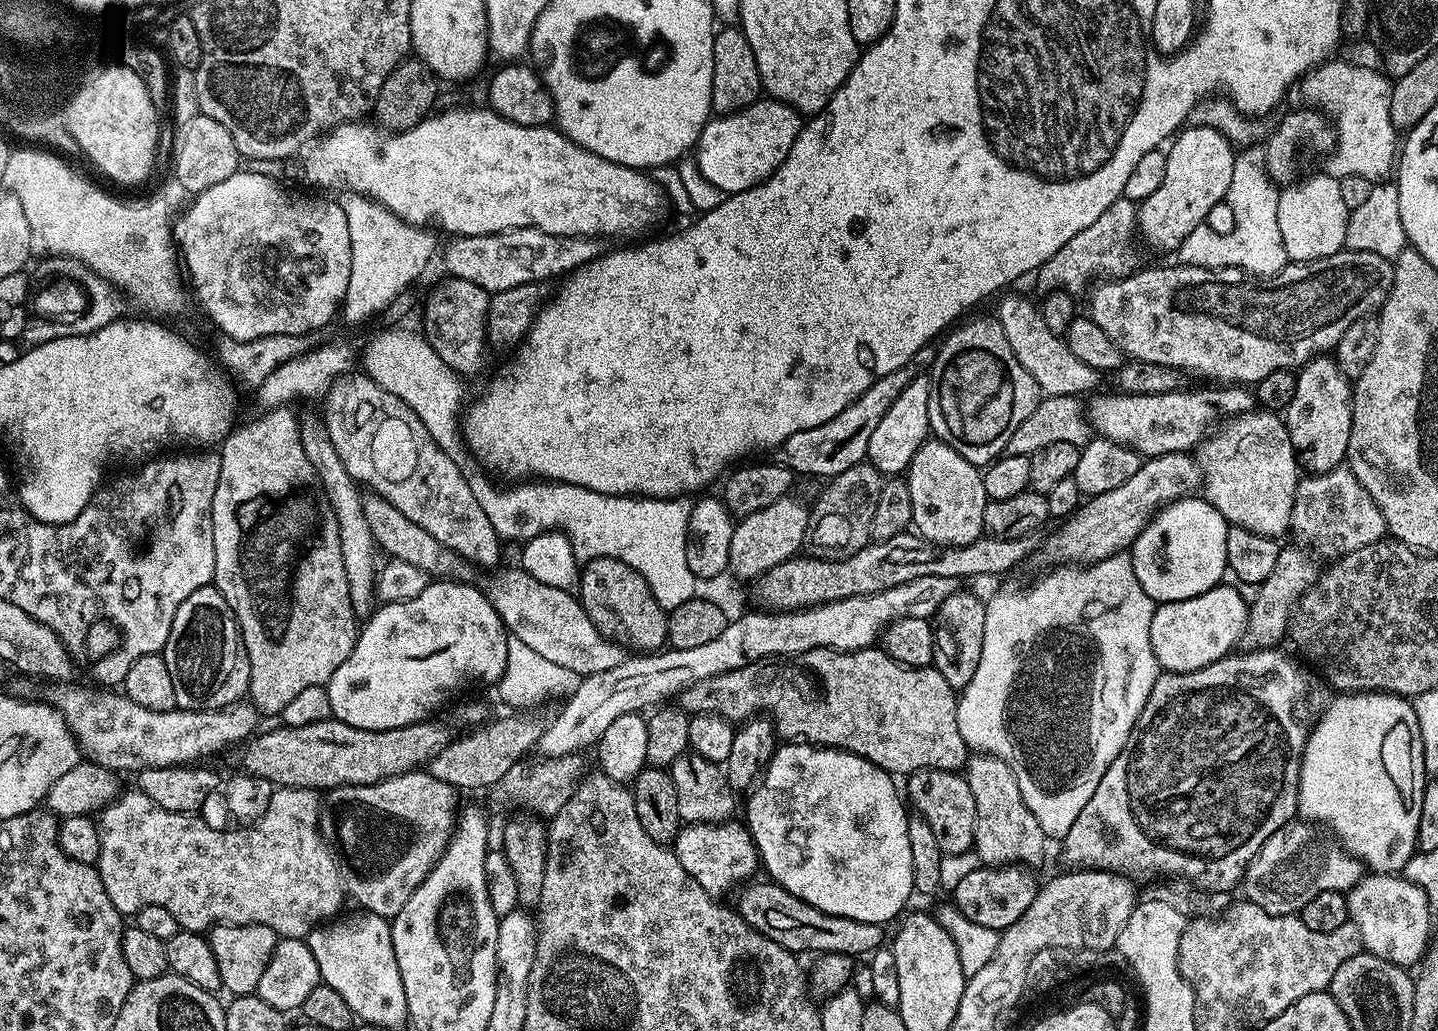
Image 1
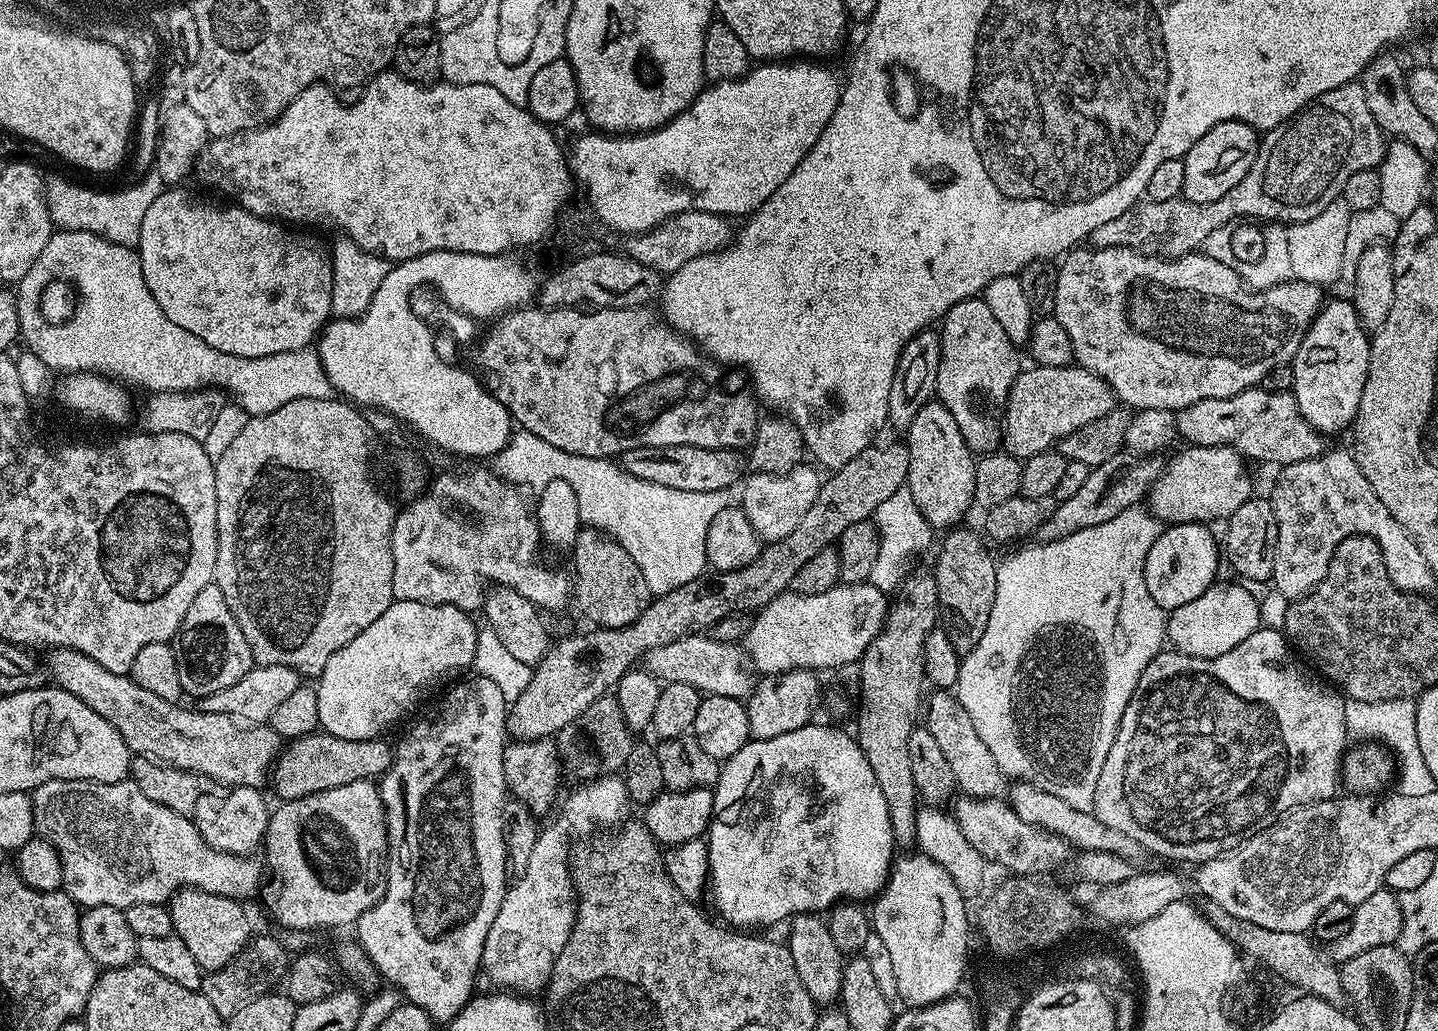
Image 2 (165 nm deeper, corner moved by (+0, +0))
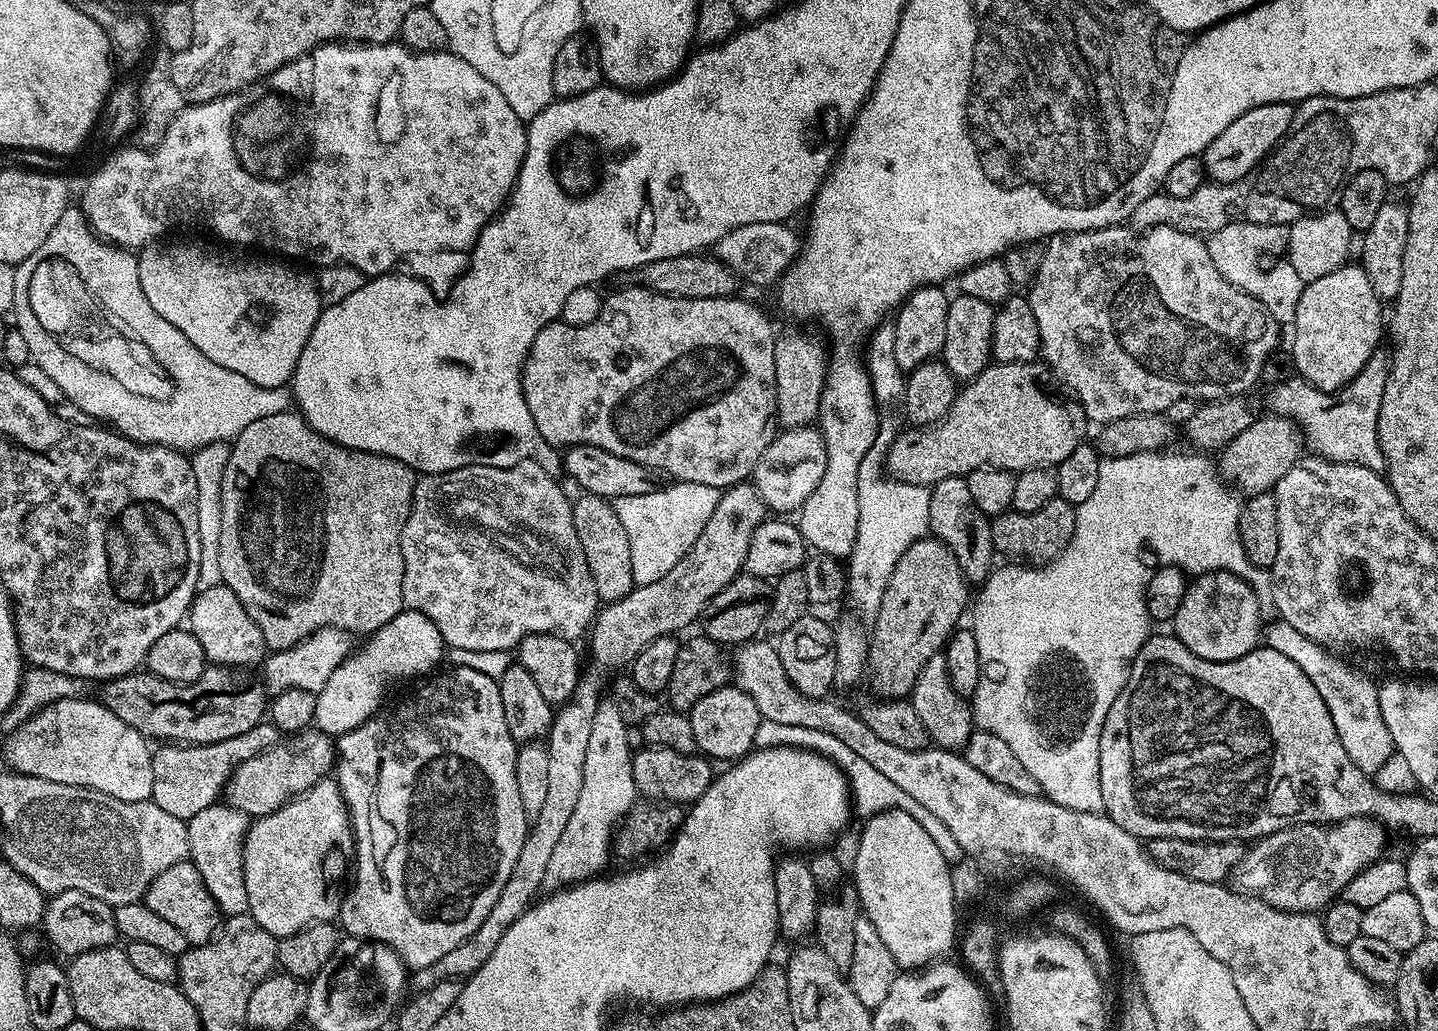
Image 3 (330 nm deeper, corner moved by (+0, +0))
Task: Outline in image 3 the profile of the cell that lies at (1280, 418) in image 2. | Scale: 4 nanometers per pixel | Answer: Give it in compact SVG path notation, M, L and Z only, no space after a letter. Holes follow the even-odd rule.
M1378 350L1362 366L1362 370L1344 388L1334 394L1315 388L1299 374L1267 389L1267 411L1274 416L1287 416L1300 430L1302 444L1313 457L1335 464L1362 466L1371 472L1383 473L1384 455L1378 442L1378 410L1388 377L1390 356Z

